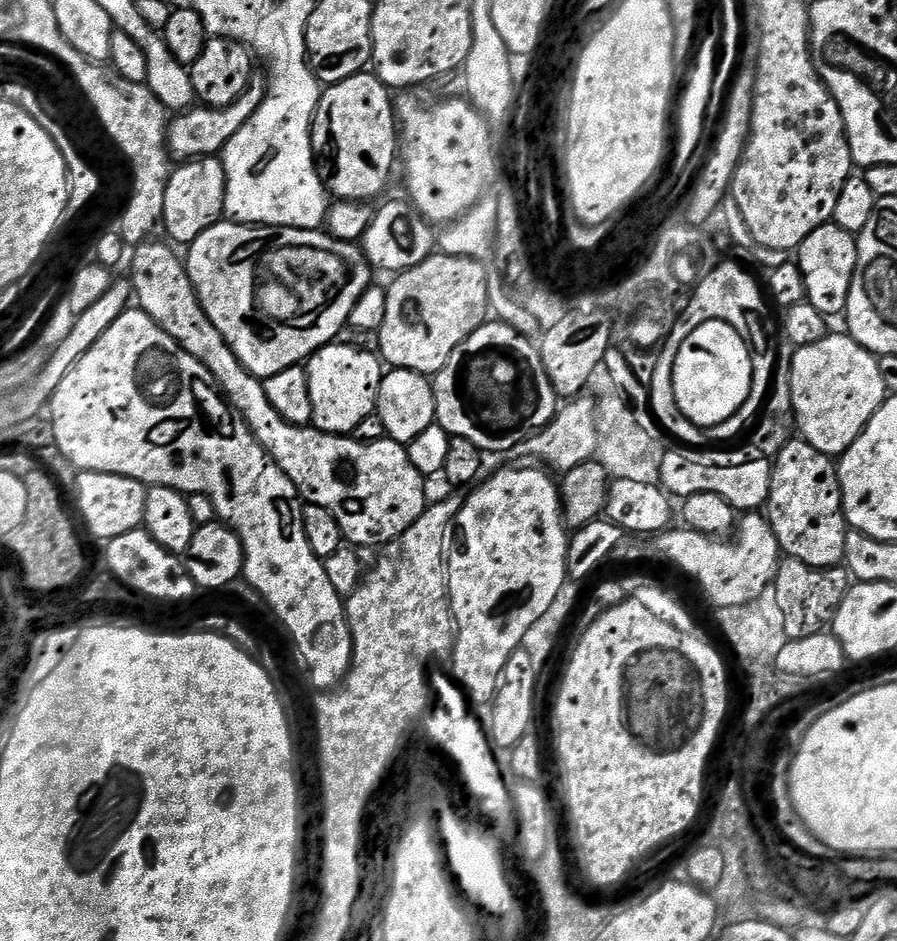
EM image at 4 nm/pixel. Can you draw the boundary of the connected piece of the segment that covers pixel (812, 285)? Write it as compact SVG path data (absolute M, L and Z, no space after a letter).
M829 222L814 230L814 234L810 234L810 238L806 238L806 242L802 242L798 249L798 263L806 282L807 303L829 318L835 318L839 312L841 315L847 309L858 258L856 241L857 237L853 233Z

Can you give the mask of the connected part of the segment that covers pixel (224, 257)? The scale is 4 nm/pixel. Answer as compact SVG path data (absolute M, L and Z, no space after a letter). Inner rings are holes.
M221 222L210 226L210 230L198 234L198 238L193 244L187 245L186 252L188 252L188 256L186 255L188 277L210 322L214 322L214 326L218 326L222 338L226 338L230 350L234 350L238 362L242 362L242 366L251 376L256 376L263 381L269 380L274 374L282 374L282 370L290 370L303 365L317 350L333 343L339 337L341 330L348 327L350 310L354 310L354 302L358 302L358 298L362 298L365 290L373 287L374 284L374 280L372 280L374 269L369 264L364 249L359 243L351 240L339 240L328 235L327 231L314 228L265 228L251 224Z

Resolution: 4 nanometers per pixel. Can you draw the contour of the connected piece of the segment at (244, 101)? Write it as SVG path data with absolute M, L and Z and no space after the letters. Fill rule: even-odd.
M253 79L248 90L230 106L225 108L210 108L207 106L193 106L187 111L171 117L168 126L168 151L173 157L177 156L177 161L187 162L195 160L201 156L216 156L223 153L224 148L250 122L250 118L258 110L258 106L264 101L266 84L263 79Z

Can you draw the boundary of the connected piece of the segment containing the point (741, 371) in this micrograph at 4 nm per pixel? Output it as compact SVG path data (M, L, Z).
M717 320L692 328L690 338L682 342L674 362L674 394L678 398L682 414L686 414L686 418L690 418L690 422L696 425L697 429L709 430L726 422L751 394L752 364L749 345L739 336L734 326Z

